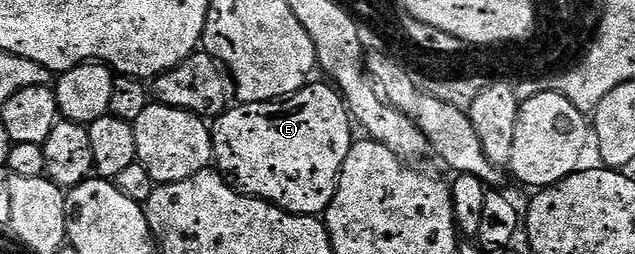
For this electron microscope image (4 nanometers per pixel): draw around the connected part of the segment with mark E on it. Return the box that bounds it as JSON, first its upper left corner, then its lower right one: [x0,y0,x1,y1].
[211,82,353,216]

